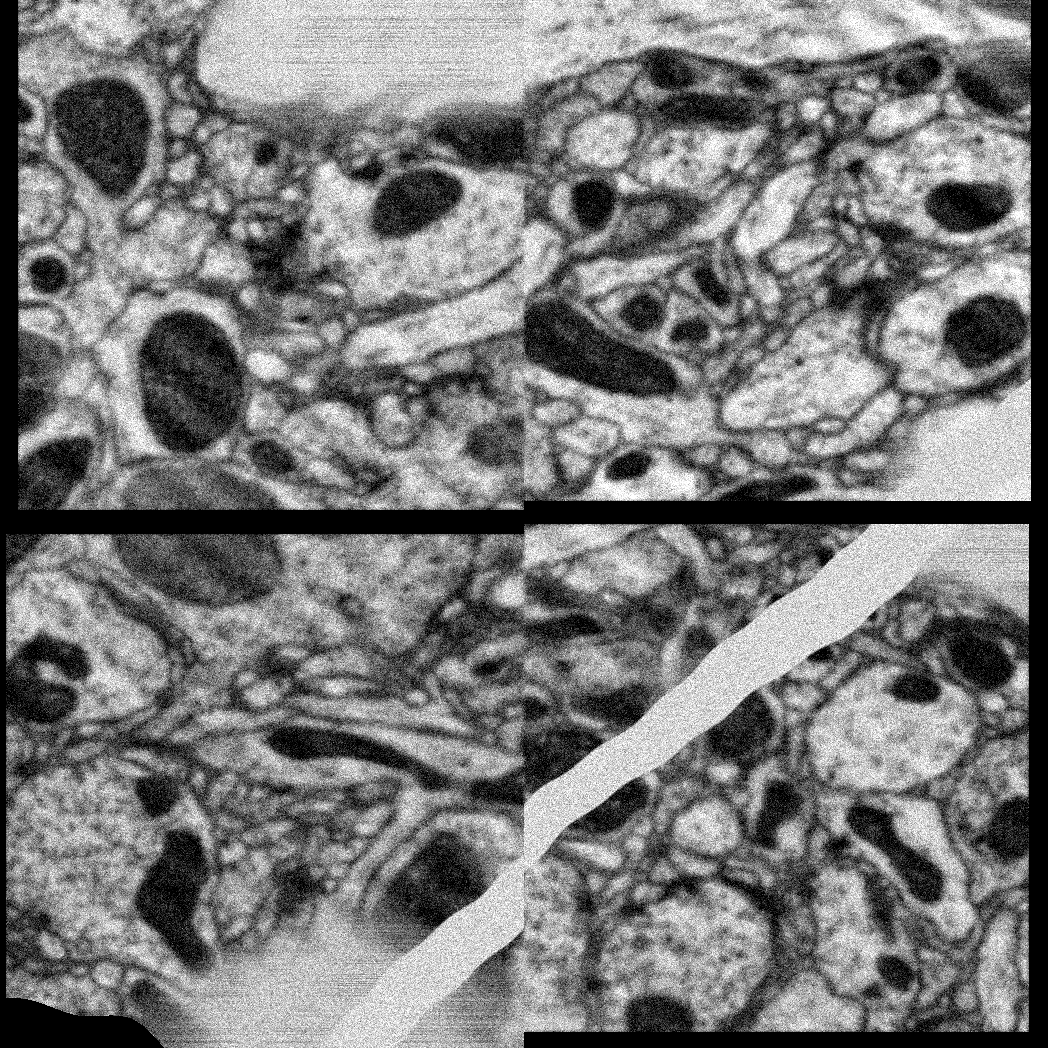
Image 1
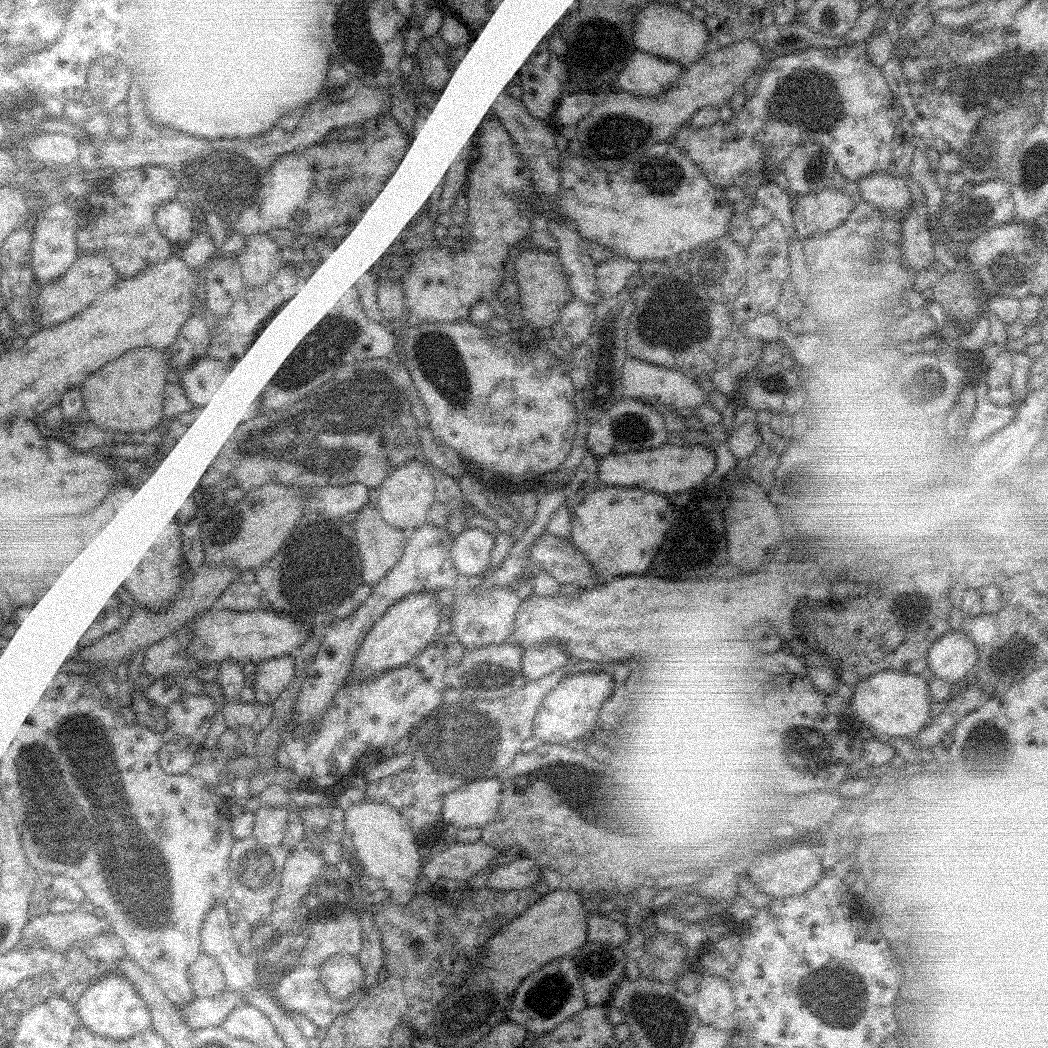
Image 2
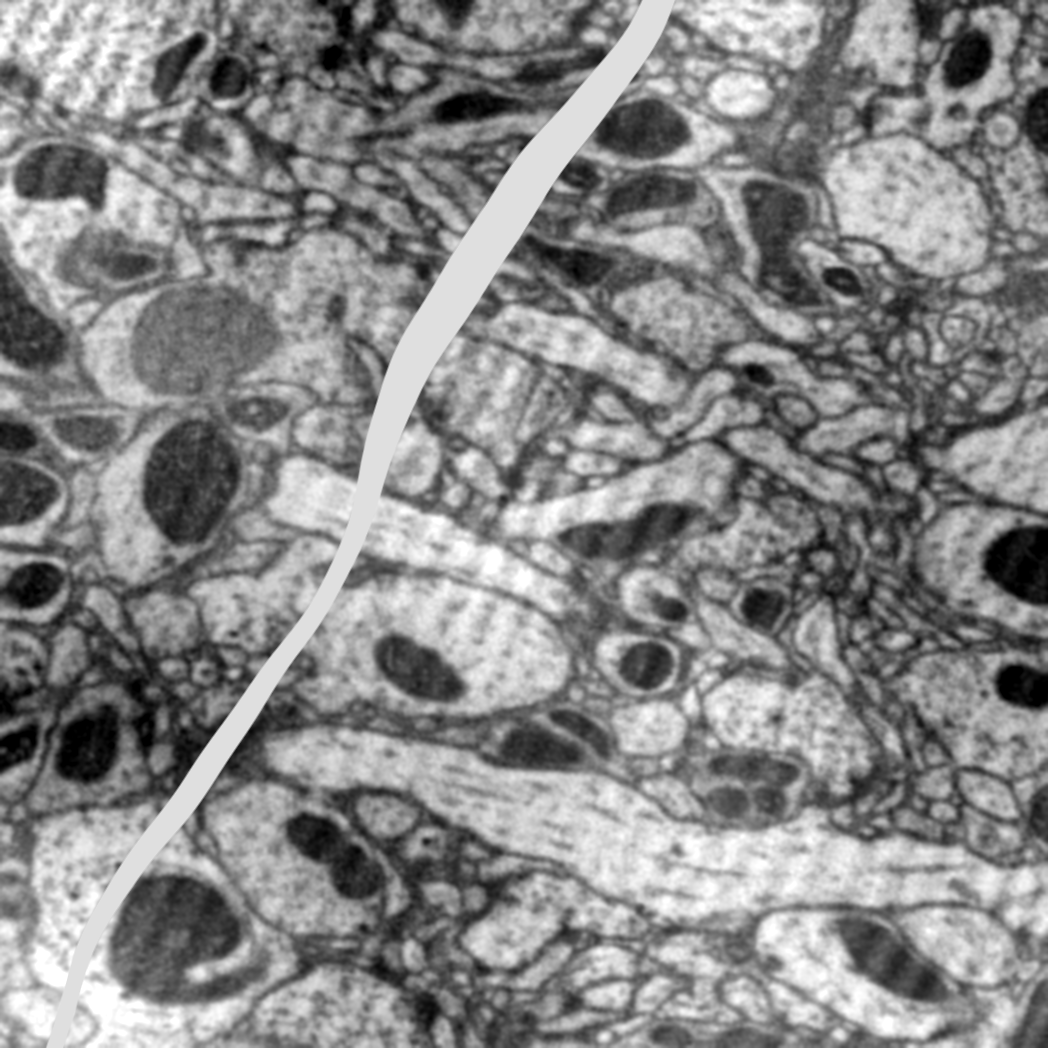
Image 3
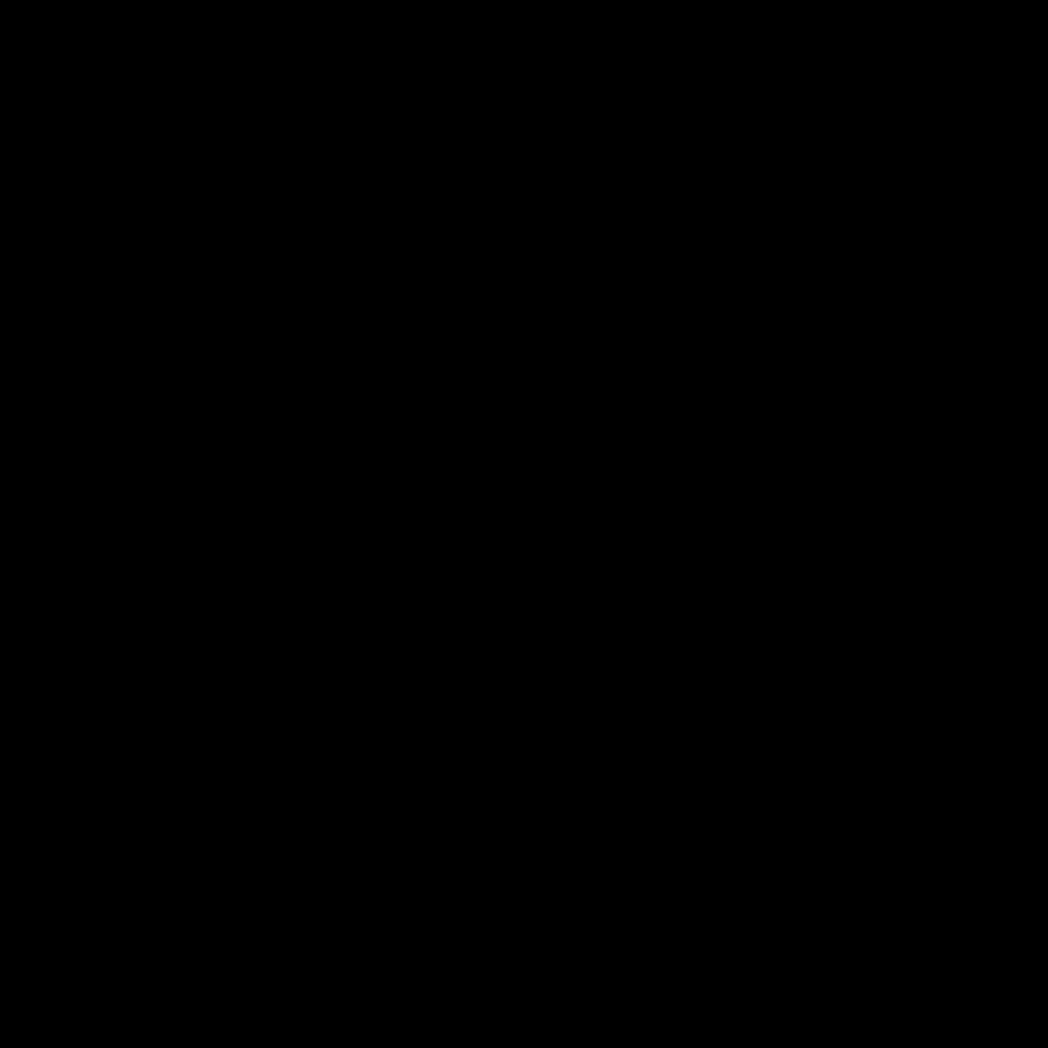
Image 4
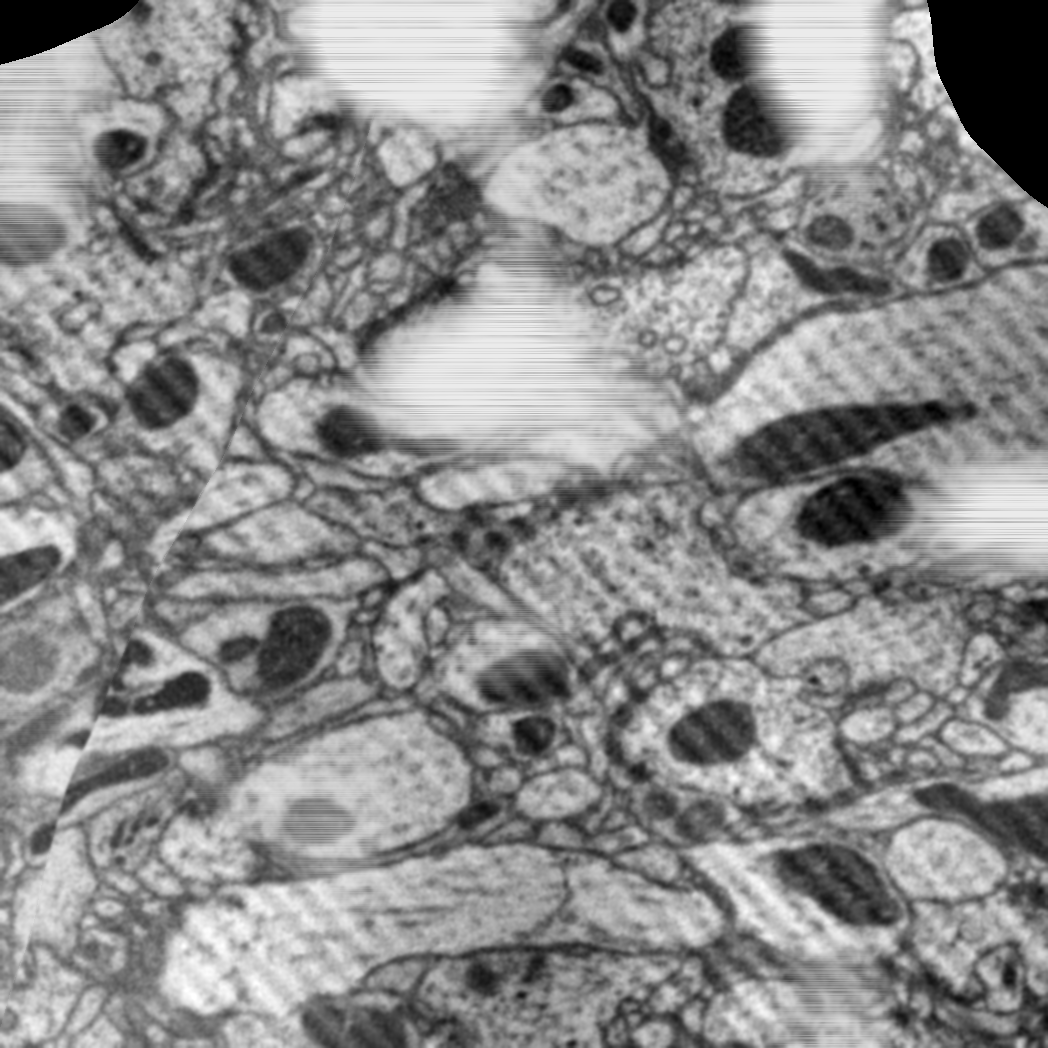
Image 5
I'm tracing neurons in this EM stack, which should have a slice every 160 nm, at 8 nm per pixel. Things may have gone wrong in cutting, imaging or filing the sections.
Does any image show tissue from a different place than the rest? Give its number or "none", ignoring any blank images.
2

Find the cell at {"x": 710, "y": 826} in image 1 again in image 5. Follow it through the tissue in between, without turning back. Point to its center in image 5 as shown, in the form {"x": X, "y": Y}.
{"x": 406, "y": 153}

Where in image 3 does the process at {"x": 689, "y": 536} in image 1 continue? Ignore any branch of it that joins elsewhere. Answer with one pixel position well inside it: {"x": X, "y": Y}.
{"x": 718, "y": 381}

